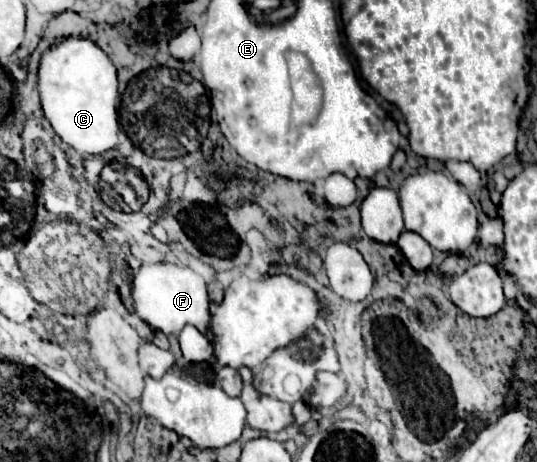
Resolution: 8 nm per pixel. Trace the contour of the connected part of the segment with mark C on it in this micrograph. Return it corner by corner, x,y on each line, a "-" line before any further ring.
71,36
65,38
63,42
51,44
41,56
37,78
39,78
39,96
45,118
49,120
49,124
65,144
79,150
81,154
101,154
115,148
119,134
117,104
121,100
117,90
117,68
95,42
83,36

